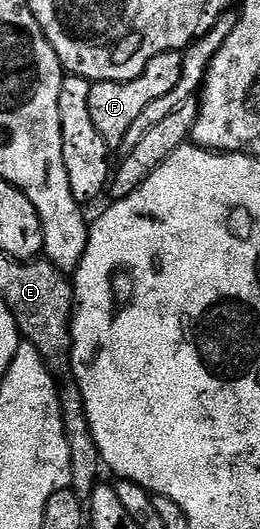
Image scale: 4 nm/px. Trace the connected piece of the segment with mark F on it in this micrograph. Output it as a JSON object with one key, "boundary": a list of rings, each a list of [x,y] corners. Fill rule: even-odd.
{"boundary":[[[181,50],[160,52],[160,56],[152,56],[152,60],[148,60],[144,72],[140,72],[136,80],[95,82],[91,85],[88,92],[88,113],[92,115],[92,124],[96,124],[96,132],[104,136],[107,146],[121,147],[124,136],[128,136],[128,128],[139,118],[140,112],[144,112],[152,100],[160,100],[160,96],[168,96],[168,92],[176,88],[182,75],[182,56]]]}

